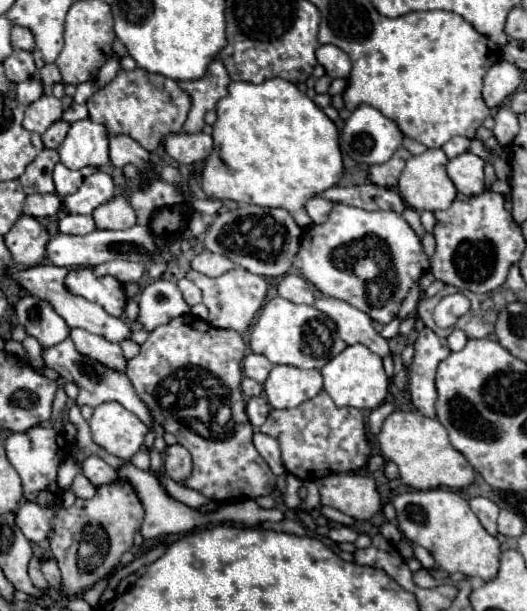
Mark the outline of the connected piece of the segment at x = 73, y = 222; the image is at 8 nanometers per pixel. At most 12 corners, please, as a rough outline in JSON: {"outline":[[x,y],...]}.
{"outline":[[64,215],[60,233],[86,235],[96,227],[92,215]]}

